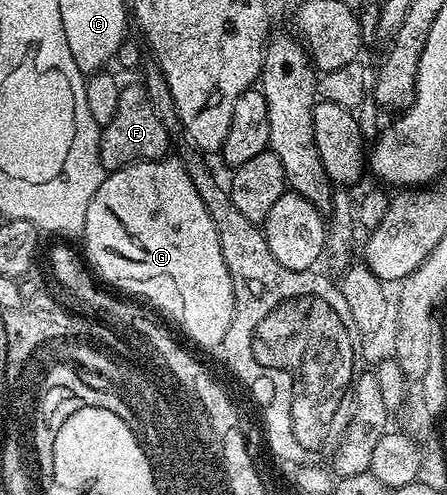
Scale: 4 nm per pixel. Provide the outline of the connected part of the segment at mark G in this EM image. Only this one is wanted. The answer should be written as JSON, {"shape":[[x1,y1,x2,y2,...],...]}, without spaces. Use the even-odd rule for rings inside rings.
{"shape":[[166,157,144,163,130,163,127,167,110,170,99,185,99,189,95,189,95,197,91,197,91,205,87,207,84,239,84,258,102,284,110,283,111,286,118,287,119,290,126,291,129,295,138,295,139,298,146,299,151,306,158,307,187,338,194,339,199,346,220,348,223,337,233,320,233,310,235,309,235,293,231,285,231,273,227,273,227,261,223,261,223,249,219,249,219,233,215,229,215,221,211,221,211,213,207,213,207,205,203,203,203,197,199,197,199,189,195,189,195,181,191,181,180,158]]}

